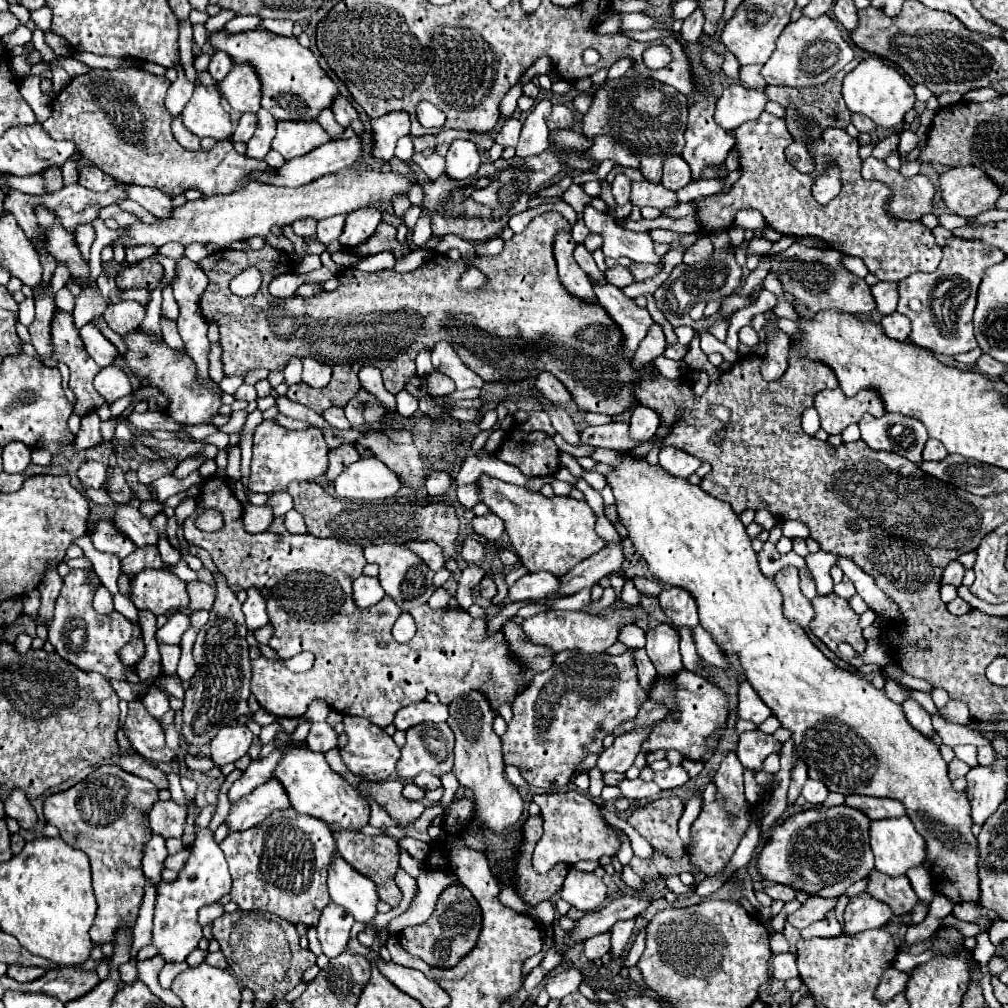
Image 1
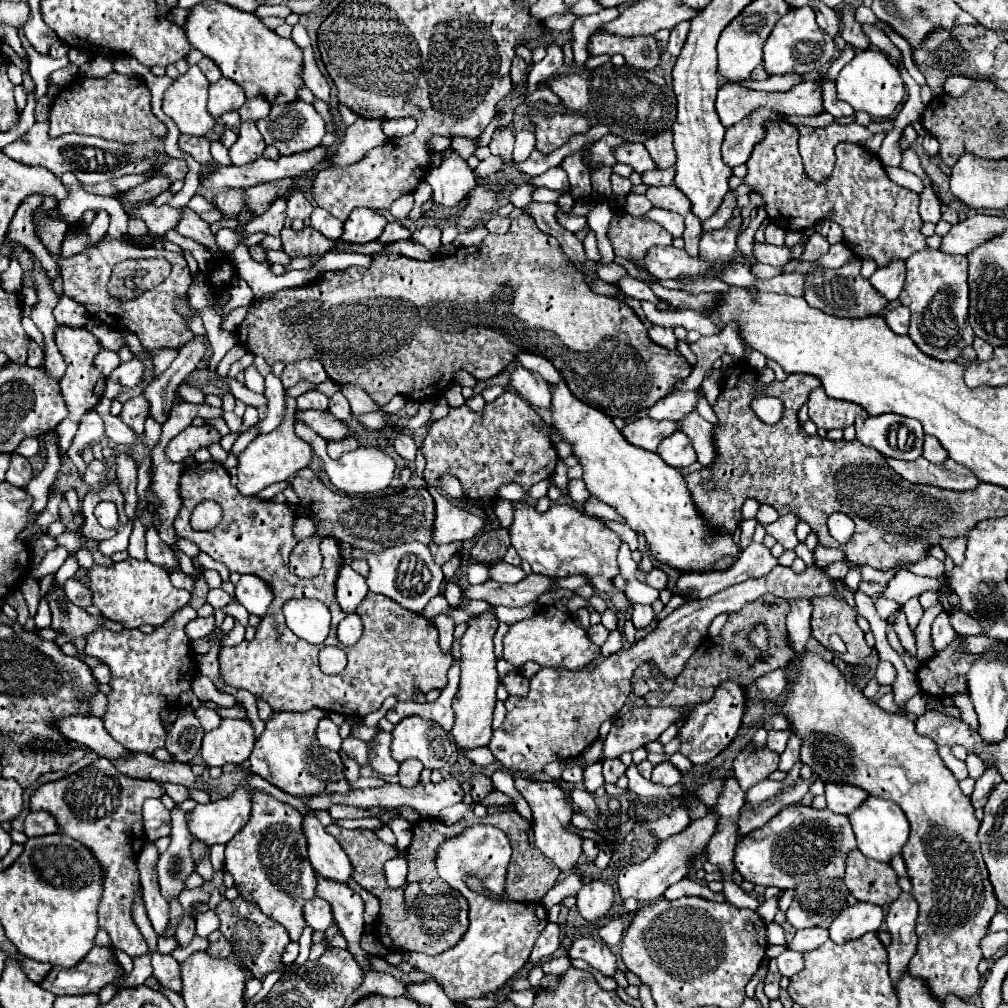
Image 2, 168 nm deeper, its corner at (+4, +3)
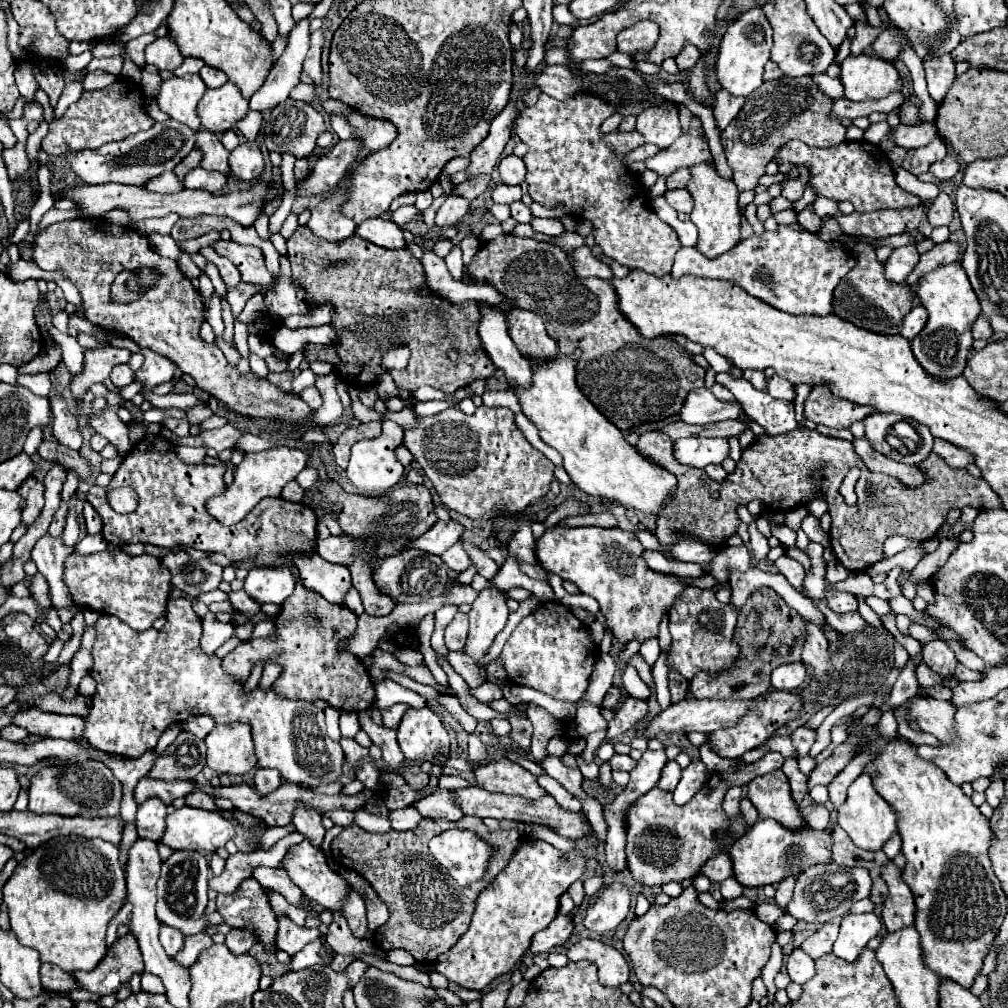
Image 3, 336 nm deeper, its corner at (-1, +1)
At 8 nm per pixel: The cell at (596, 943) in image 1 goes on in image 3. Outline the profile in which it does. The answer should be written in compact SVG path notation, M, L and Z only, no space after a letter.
M582 938L568 948L566 956L572 962L588 960L588 962L596 964L602 986L620 986L620 984L628 982L628 976L630 976L628 962L614 946L604 944L602 940Z

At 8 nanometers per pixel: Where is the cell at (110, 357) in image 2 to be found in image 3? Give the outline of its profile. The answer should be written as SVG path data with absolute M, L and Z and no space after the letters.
M120 364L120 366L114 366L112 368L112 374L110 374L110 380L116 388L122 388L122 386L128 386L132 380L134 380L134 372L130 370L128 364Z

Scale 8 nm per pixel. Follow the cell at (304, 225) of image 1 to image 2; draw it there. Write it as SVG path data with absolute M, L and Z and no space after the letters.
M299 190L291 192L291 196L289 196L289 200L287 200L287 216L293 218L293 220L295 220L295 218L307 220L307 218L311 216L311 212L313 212L313 206L311 206L311 202L305 198L305 194L299 192Z

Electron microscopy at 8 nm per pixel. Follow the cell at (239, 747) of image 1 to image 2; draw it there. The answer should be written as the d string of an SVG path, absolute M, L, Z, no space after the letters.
M221 720L219 728L203 736L201 756L207 766L225 766L225 764L243 764L255 744L253 728L249 720Z

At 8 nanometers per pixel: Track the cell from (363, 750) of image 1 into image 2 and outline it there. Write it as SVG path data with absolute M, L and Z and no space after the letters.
M347 736L347 738L343 740L343 748L341 748L341 750L345 750L347 754L351 754L361 766L369 764L369 760L367 760L367 754L369 754L367 742L361 742L361 740L353 738L353 736Z

